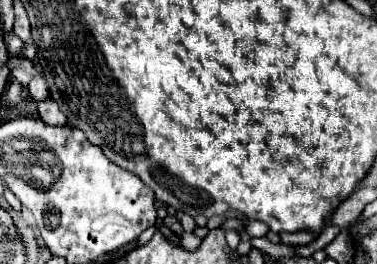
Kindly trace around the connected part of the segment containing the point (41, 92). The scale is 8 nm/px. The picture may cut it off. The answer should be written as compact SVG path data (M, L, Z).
M37 73L31 83L29 83L29 95L35 99L35 101L47 101L51 99L51 93L49 93L49 87L47 87L47 81L43 77L43 73Z

